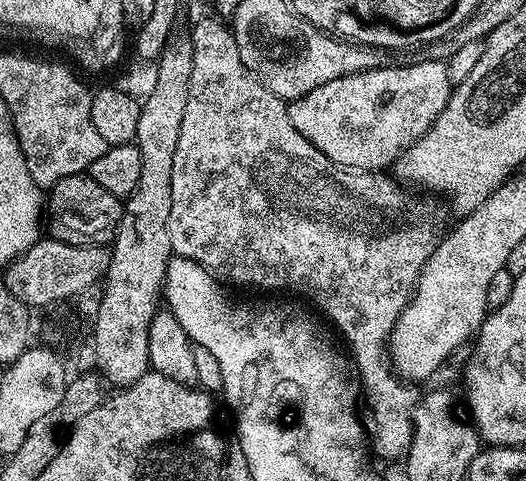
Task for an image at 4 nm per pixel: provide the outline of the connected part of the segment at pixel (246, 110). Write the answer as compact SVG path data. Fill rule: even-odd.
M201 17L193 25L193 33L188 34L193 58L191 59L191 83L187 87L187 111L183 111L183 127L179 131L179 144L175 146L175 167L171 167L171 215L169 216L169 234L174 254L186 257L209 270L222 282L233 285L250 285L253 289L290 289L293 293L302 293L306 302L314 301L320 312L331 322L332 328L345 336L344 344L349 344L352 364L359 378L359 389L363 394L363 424L365 435L372 452L385 461L404 458L411 448L413 438L413 414L419 400L410 382L402 379L391 364L391 354L387 348L389 336L397 325L399 315L407 307L413 296L417 280L421 277L427 259L437 247L437 205L428 196L417 191L406 191L392 176L384 177L381 171L368 169L349 169L346 165L336 165L323 151L316 149L310 141L303 139L291 123L289 107L281 98L268 93L261 82L239 57L239 47L233 38L232 28L224 20L213 17Z

